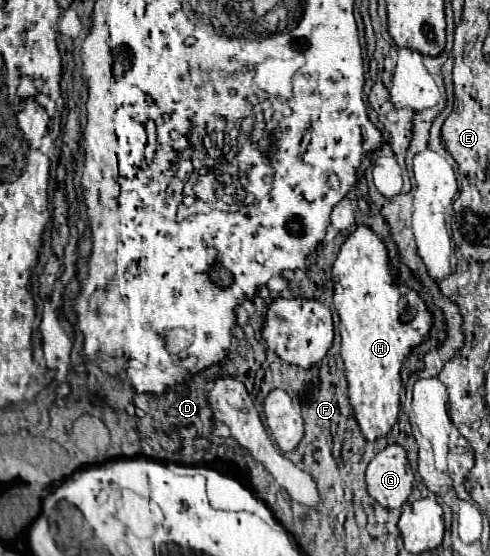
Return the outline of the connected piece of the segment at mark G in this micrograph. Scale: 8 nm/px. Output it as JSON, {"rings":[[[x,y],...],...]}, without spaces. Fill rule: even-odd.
{"rings":[[[392,443],[382,449],[366,469],[368,493],[386,509],[402,507],[412,491],[414,473],[410,469],[406,451]]]}

